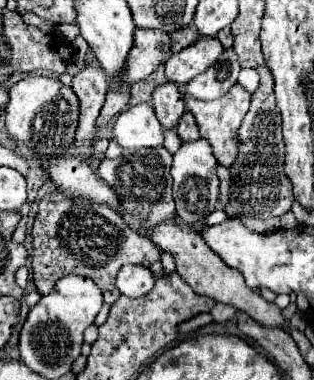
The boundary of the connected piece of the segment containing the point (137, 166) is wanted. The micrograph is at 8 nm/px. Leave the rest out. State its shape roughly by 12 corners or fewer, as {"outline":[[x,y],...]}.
{"outline":[[166,147],[124,151],[98,173],[144,233],[176,219]]}

